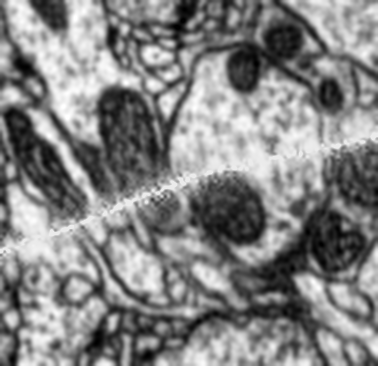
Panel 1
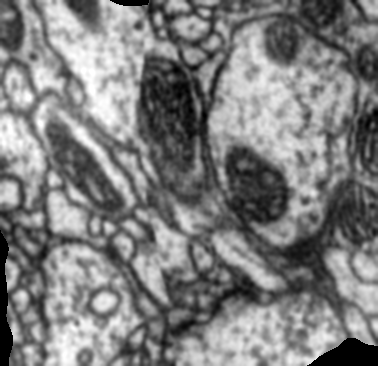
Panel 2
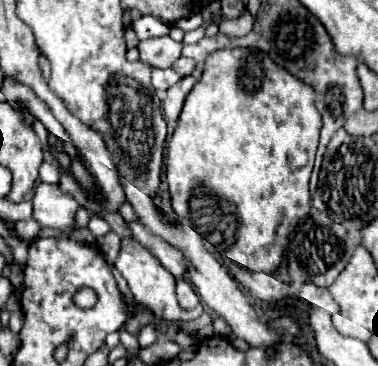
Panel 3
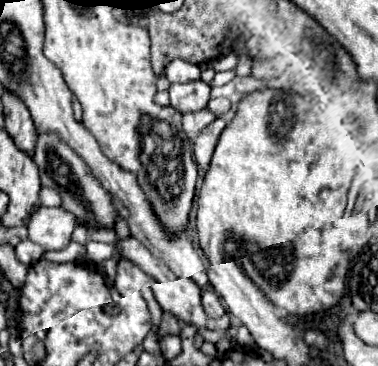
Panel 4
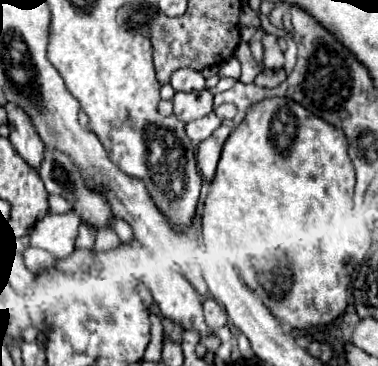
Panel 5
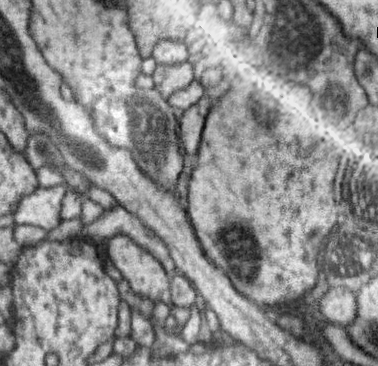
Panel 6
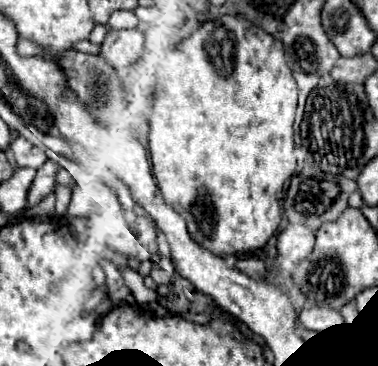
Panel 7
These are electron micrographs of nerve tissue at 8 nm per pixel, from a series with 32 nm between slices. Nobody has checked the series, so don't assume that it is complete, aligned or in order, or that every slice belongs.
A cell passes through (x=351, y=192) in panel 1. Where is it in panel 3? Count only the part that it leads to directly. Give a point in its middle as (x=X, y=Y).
(x=353, y=189)

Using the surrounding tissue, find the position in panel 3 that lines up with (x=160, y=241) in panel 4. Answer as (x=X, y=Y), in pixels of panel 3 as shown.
(x=162, y=219)

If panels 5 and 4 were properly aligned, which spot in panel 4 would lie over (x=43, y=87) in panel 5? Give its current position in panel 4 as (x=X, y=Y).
(x=38, y=80)

